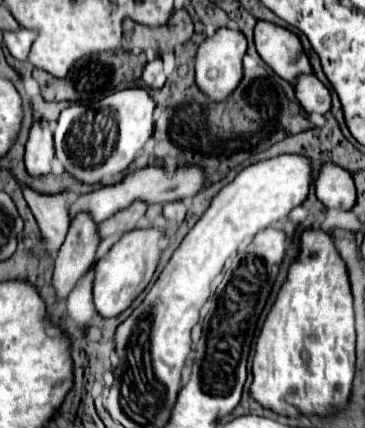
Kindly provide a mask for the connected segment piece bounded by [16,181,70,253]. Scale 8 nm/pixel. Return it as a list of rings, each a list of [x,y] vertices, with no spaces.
[[[16,181],[16,183],[20,185],[22,195],[38,221],[38,227],[46,239],[48,253],[58,251],[58,247],[62,245],[62,241],[68,233],[68,225],[70,225],[68,191],[48,195],[48,193],[38,193],[38,191],[22,185],[20,181]]]

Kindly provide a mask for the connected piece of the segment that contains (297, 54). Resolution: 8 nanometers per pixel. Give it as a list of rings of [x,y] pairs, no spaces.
[[[258,21],[254,29],[254,43],[258,55],[286,81],[292,81],[300,73],[312,73],[310,61],[302,51],[300,39],[270,21]]]

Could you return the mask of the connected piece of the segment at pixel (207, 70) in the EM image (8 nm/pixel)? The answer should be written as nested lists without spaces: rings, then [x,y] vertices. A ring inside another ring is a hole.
[[[220,27],[212,37],[206,37],[196,53],[196,83],[212,99],[224,101],[238,87],[242,79],[242,57],[246,53],[246,39],[242,31]]]

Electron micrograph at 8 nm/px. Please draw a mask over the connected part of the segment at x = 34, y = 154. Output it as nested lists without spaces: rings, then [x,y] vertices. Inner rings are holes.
[[[46,119],[34,121],[26,141],[26,169],[30,175],[50,173],[50,159],[54,157],[54,139],[52,129]]]

